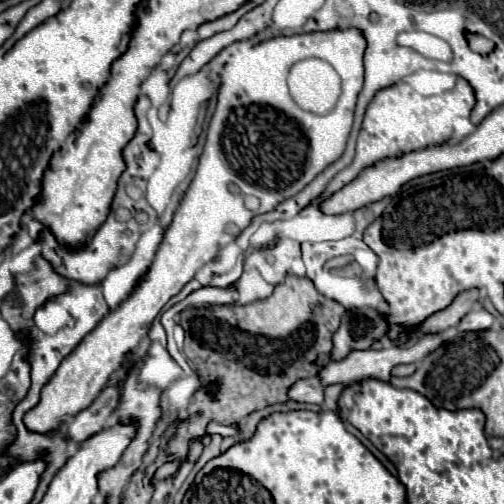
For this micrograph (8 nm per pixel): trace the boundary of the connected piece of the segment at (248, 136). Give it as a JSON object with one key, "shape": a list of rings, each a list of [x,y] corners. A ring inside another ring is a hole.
{"shape":[[[357,28],[347,30],[329,30],[329,32],[309,32],[299,36],[279,36],[265,42],[255,44],[245,52],[237,52],[221,70],[221,88],[219,88],[219,102],[215,114],[209,122],[209,132],[205,140],[203,154],[199,158],[199,166],[195,178],[191,180],[165,236],[157,248],[153,264],[143,278],[143,282],[115,308],[109,312],[93,332],[89,332],[81,344],[67,356],[51,380],[41,390],[41,400],[35,408],[31,408],[25,416],[25,428],[31,432],[49,434],[59,430],[63,422],[67,422],[77,412],[85,410],[105,388],[107,378],[115,372],[123,360],[131,354],[131,350],[147,336],[151,322],[163,310],[167,300],[175,296],[193,276],[195,272],[205,266],[215,254],[233,242],[245,226],[249,226],[255,214],[265,214],[273,210],[283,200],[295,196],[303,190],[319,172],[323,172],[329,164],[341,158],[351,126],[353,126],[353,110],[357,102],[357,94],[363,88],[363,50],[365,40]],[[305,58],[319,58],[329,62],[337,74],[341,76],[341,96],[335,108],[329,114],[313,114],[295,104],[287,88],[287,74],[289,68]]]}

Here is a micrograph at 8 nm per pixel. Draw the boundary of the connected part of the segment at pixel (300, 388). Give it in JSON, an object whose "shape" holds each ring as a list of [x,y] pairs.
{"shape":[[[319,376],[303,378],[303,380],[297,380],[297,382],[289,388],[287,394],[289,394],[291,400],[297,400],[297,402],[321,404],[321,402],[323,402],[323,384],[321,384]]]}

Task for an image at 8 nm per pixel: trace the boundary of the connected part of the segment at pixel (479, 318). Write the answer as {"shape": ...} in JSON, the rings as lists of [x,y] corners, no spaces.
{"shape":[[[477,306],[467,316],[463,316],[463,320],[459,322],[457,328],[461,332],[471,332],[471,330],[487,330],[487,328],[491,328],[491,324],[493,324],[493,316],[487,310]]]}

